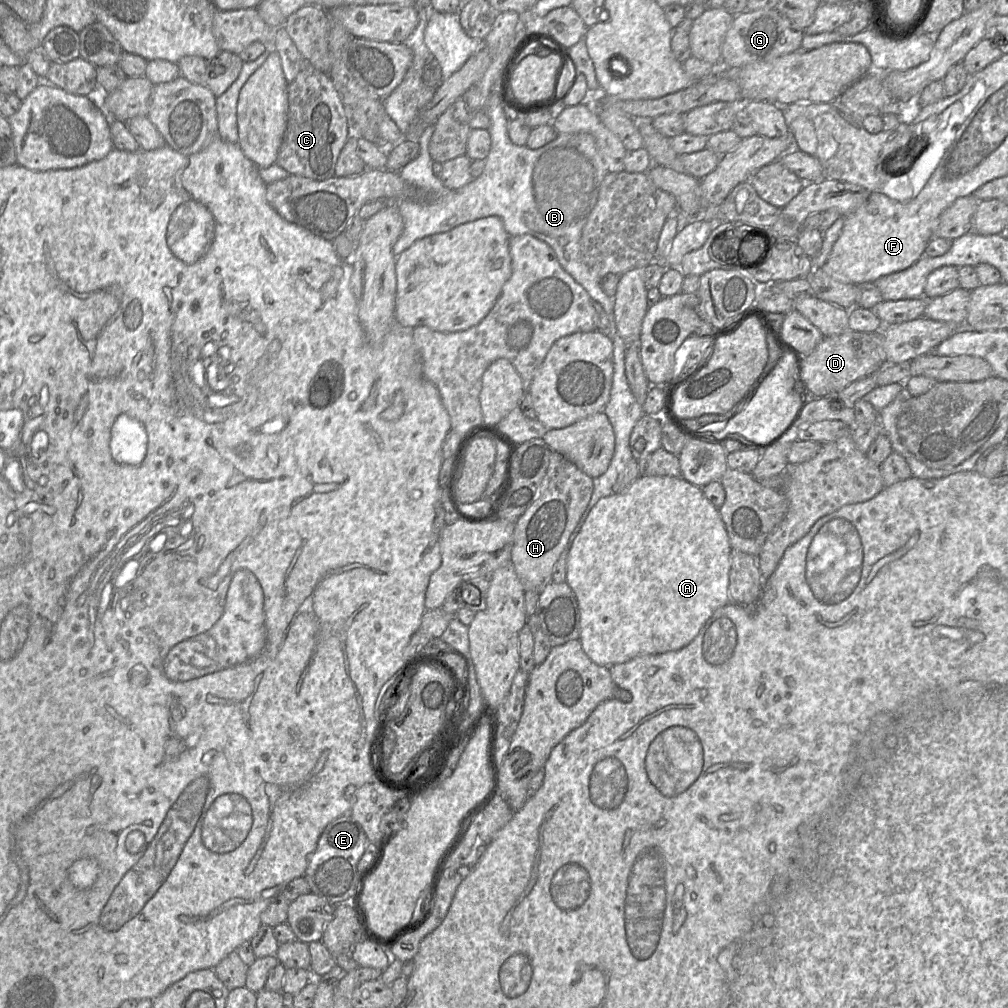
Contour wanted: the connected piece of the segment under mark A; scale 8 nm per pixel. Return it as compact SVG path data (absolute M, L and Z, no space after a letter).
M639 476L623 493L602 497L591 509L576 536L566 563L566 583L575 593L580 611L579 640L586 655L597 665L611 667L644 654L661 654L681 649L700 632L714 612L729 602L729 574L733 548L724 522L716 508L703 494L702 488L683 477Z

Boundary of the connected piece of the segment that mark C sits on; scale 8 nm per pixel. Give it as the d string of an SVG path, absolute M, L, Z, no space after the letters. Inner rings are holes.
M284 27L277 28L273 44L281 58L289 103L287 126L275 163L290 175L317 181L332 178L340 152L352 134L343 102L330 76L304 58Z

